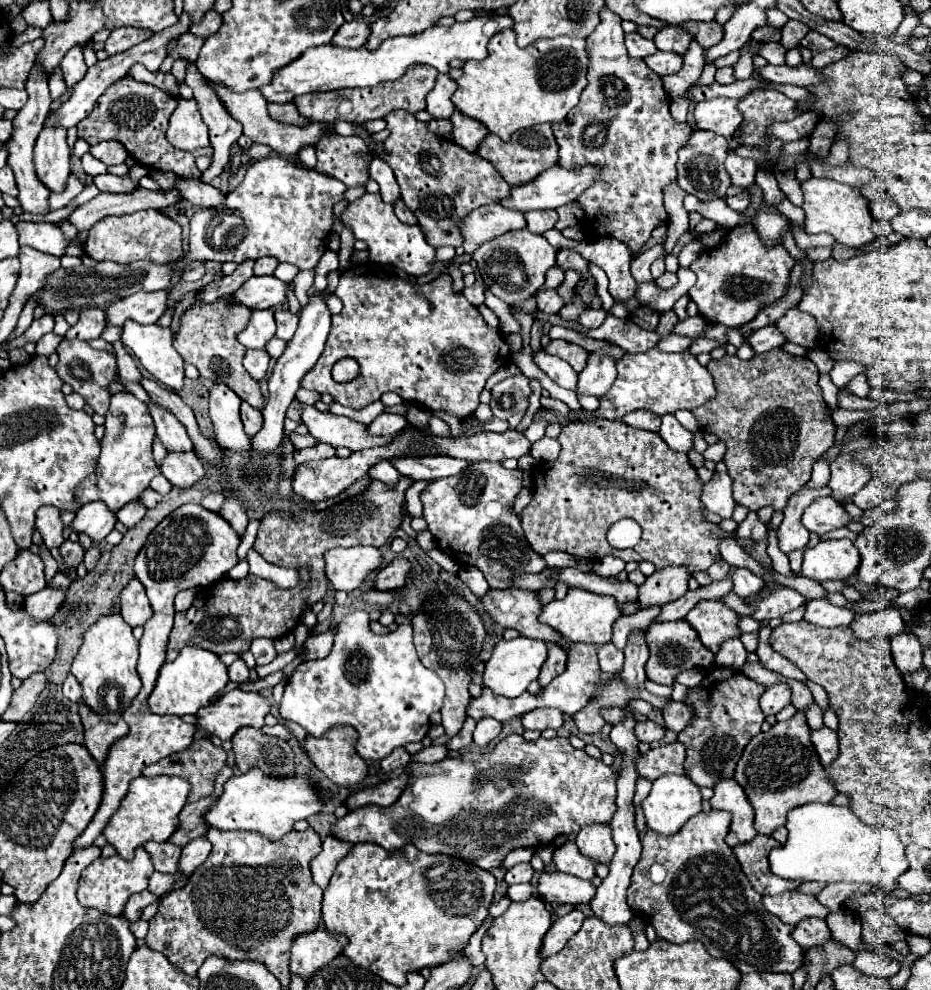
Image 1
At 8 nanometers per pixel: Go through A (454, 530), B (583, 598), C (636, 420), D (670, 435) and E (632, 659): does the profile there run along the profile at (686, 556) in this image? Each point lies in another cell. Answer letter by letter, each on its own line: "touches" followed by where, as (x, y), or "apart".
A: touches (528, 540)
B: apart
C: touches (638, 428)
D: touches (669, 446)
E: apart

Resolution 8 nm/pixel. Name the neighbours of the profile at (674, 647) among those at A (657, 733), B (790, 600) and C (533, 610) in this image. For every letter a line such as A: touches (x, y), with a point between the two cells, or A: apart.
A: apart
B: apart
C: apart

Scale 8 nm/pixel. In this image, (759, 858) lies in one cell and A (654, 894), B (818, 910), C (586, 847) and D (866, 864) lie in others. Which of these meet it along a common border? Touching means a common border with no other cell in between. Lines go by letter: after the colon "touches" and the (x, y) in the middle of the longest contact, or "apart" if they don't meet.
A: touches (744, 873)
B: touches (780, 893)
C: apart
D: touches (774, 873)

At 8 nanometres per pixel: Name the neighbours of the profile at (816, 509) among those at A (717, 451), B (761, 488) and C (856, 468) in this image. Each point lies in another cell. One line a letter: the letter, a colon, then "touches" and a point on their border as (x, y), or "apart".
A: apart
B: apart
C: touches (836, 499)

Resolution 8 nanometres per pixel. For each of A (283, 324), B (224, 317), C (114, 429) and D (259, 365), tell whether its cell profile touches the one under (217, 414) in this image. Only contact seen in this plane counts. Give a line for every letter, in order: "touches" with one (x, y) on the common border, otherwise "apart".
A: apart
B: touches (230, 388)
C: apart
D: apart

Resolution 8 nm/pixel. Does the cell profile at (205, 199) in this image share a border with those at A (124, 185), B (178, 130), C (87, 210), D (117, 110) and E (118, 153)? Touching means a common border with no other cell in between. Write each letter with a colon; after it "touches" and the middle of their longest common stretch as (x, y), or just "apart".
A: apart
B: apart
C: touches (178, 191)
D: touches (190, 177)
E: apart

